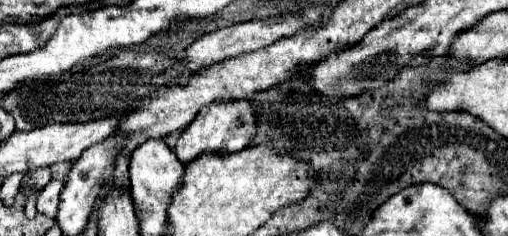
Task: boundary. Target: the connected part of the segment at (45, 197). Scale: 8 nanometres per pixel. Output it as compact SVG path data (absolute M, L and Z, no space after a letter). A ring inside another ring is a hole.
M52 179L52 181L42 189L42 193L38 195L38 205L36 205L40 213L44 213L44 215L48 215L48 217L54 217L54 215L56 215L56 211L58 211L58 197L60 197L62 187L64 187L62 181L54 181L54 179Z

